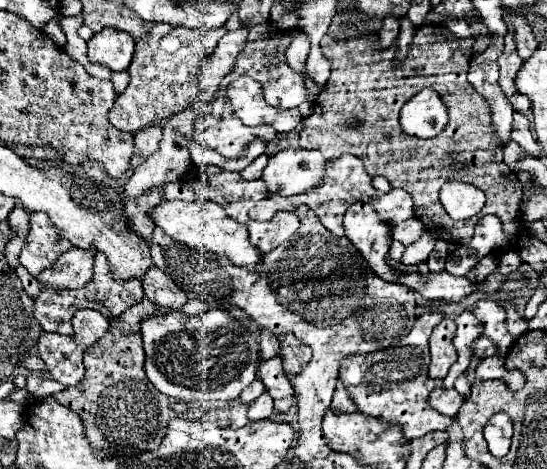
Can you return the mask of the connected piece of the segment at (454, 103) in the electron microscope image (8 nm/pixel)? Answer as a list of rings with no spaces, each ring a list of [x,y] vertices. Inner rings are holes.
[[[424,24],[414,34],[410,42],[410,52],[406,60],[402,60],[400,64],[392,62],[396,42],[386,50],[378,50],[376,42],[378,34],[358,34],[354,38],[343,40],[335,40],[329,35],[322,38],[320,42],[322,54],[330,60],[332,74],[321,93],[316,96],[312,114],[302,124],[300,146],[320,150],[328,162],[344,154],[358,156],[371,177],[384,176],[392,184],[392,188],[406,190],[414,200],[414,216],[424,222],[426,230],[444,242],[468,244],[472,240],[472,226],[478,224],[480,216],[494,214],[502,220],[502,230],[508,236],[506,248],[518,250],[526,246],[530,232],[518,218],[522,202],[522,184],[516,178],[516,174],[508,170],[508,166],[500,168],[500,174],[498,170],[496,174],[490,172],[490,168],[484,170],[484,166],[458,168],[451,164],[452,154],[446,154],[446,148],[444,150],[438,148],[438,138],[442,138],[442,134],[434,136],[436,148],[432,150],[394,152],[394,146],[402,146],[402,138],[406,138],[399,123],[401,108],[426,86],[434,88],[440,94],[448,112],[468,112],[468,108],[470,112],[482,112],[482,96],[466,80],[474,38],[462,40],[456,38],[442,24]],[[348,118],[354,118],[360,126],[346,126]],[[453,180],[474,184],[476,188],[484,190],[488,198],[484,210],[470,220],[454,222],[440,204],[438,192],[442,184]]]

